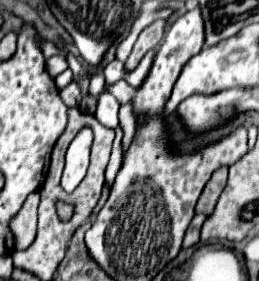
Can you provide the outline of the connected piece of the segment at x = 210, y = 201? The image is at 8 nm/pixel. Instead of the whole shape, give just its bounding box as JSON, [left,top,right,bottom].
[196,168,228,216]

